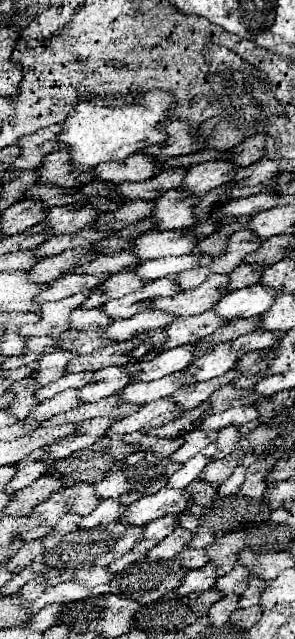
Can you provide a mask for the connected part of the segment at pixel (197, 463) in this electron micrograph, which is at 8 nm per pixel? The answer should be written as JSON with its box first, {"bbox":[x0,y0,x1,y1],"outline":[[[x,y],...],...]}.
{"bbox":[168,444,218,486],"outline":[[[210,444],[208,448],[204,448],[202,452],[198,452],[192,460],[188,460],[170,480],[168,486],[188,486],[192,480],[196,480],[200,476],[200,472],[204,470],[204,466],[214,458],[214,454],[218,452],[216,444]]]}

